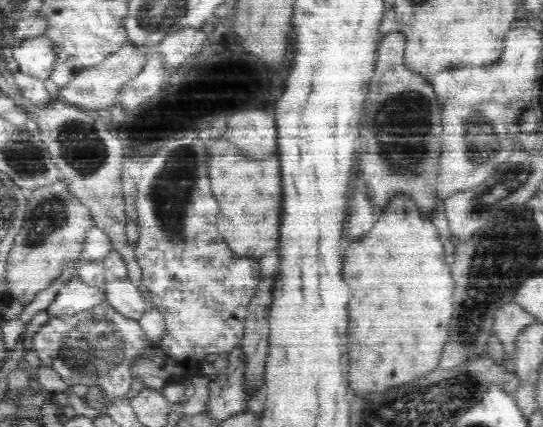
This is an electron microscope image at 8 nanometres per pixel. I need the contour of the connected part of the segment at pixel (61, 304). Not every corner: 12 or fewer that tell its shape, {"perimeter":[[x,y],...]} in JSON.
{"perimeter":[[64,281],[45,313],[60,319],[89,309],[104,287]]}

